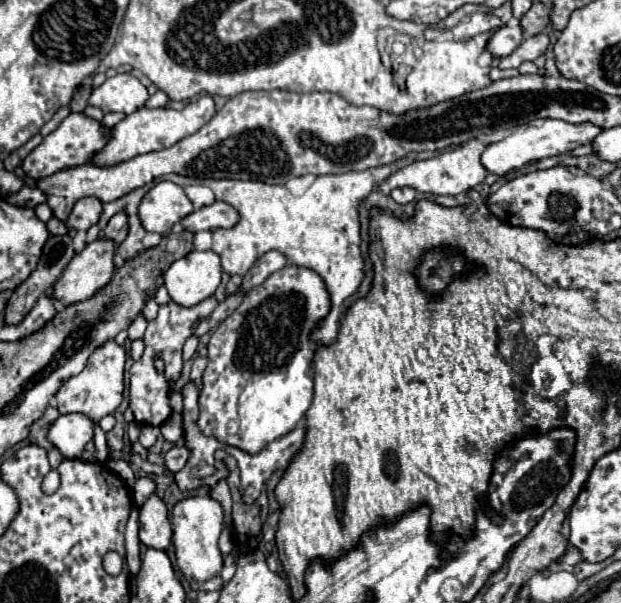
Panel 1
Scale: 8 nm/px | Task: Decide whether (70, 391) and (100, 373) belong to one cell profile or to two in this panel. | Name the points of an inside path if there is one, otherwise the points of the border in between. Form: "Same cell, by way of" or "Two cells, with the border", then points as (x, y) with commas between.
Same cell, by way of (85, 379)

